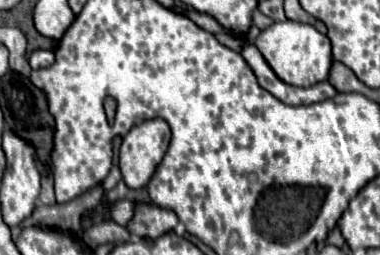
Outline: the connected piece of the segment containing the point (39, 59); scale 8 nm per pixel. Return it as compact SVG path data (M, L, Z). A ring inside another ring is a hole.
M43 49L43 51L35 51L35 53L31 55L29 65L31 65L31 69L43 69L43 67L49 67L49 65L53 63L53 59L55 59L53 51Z

